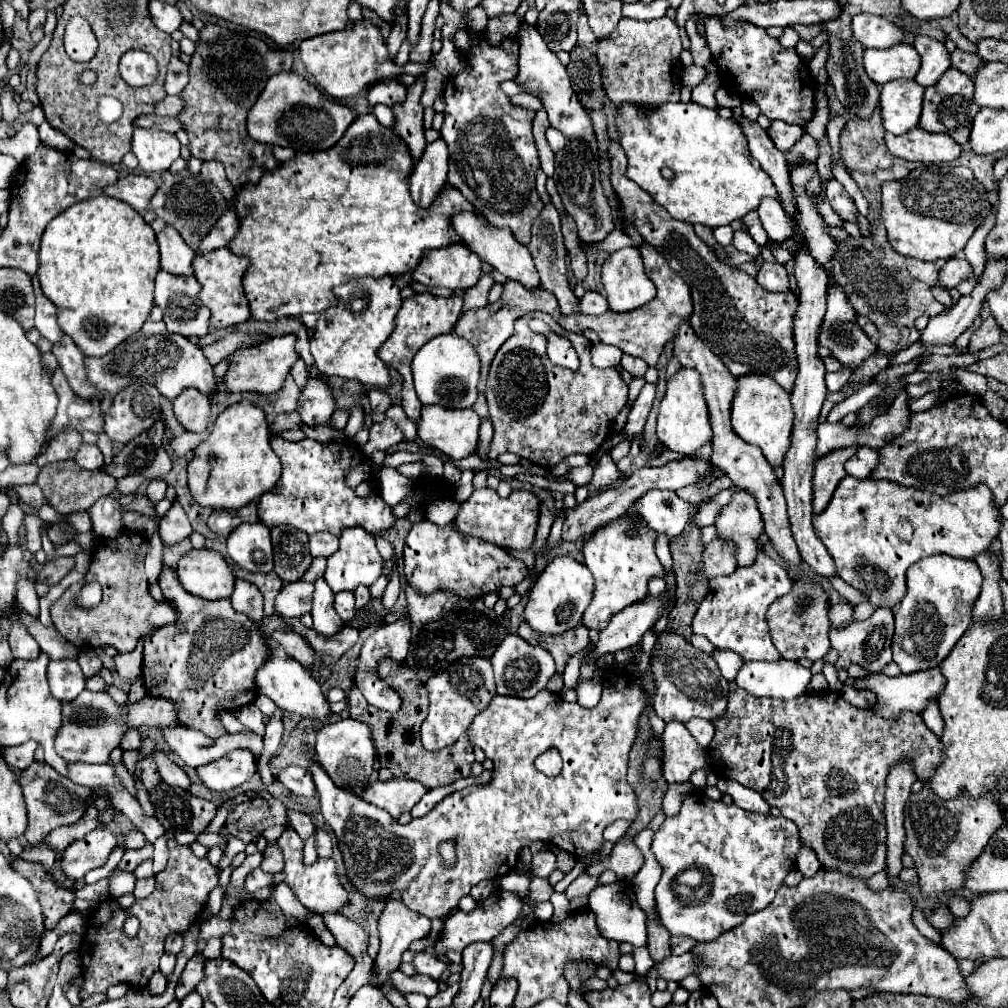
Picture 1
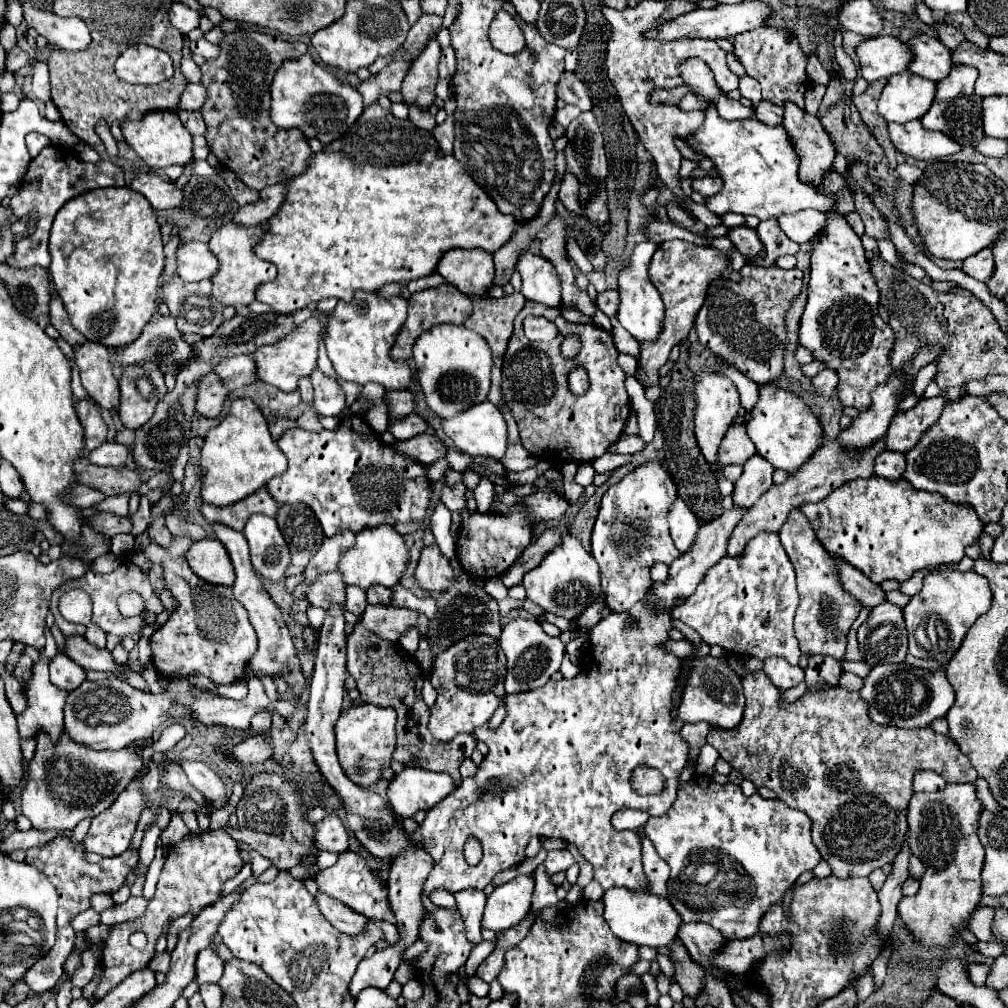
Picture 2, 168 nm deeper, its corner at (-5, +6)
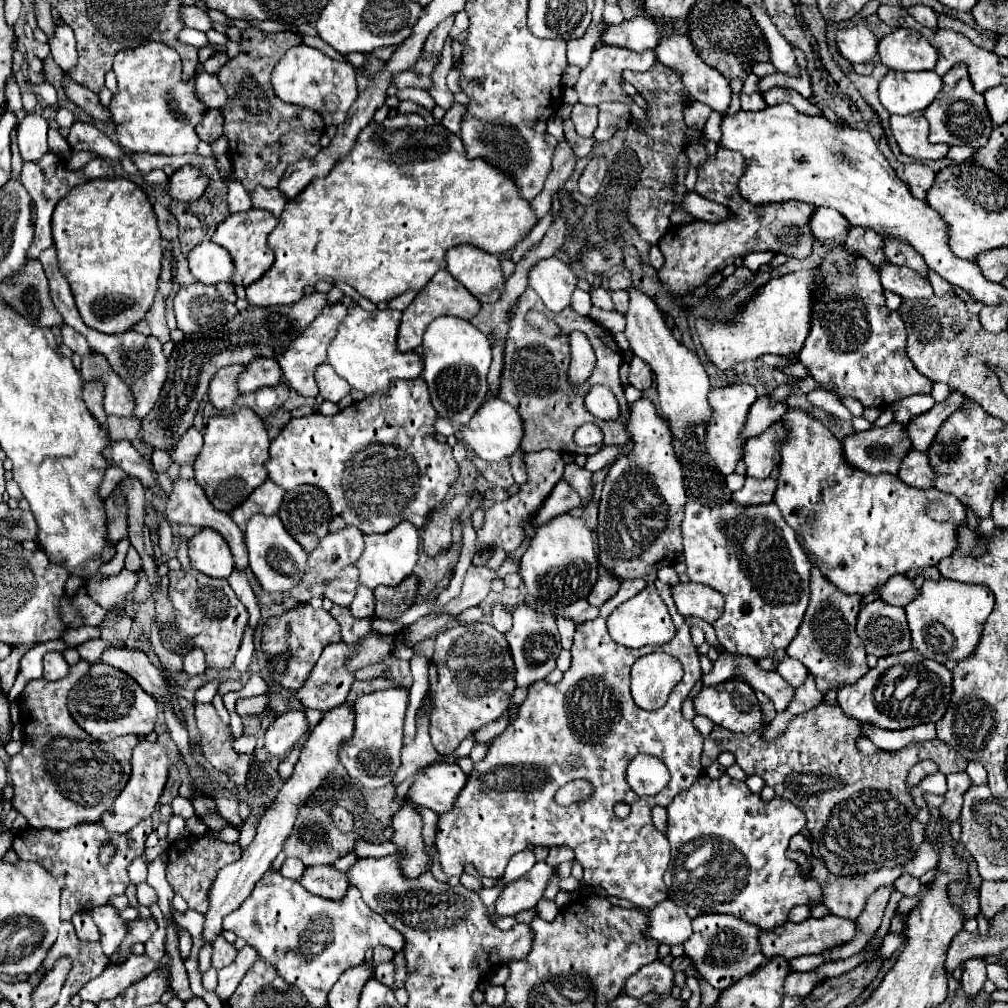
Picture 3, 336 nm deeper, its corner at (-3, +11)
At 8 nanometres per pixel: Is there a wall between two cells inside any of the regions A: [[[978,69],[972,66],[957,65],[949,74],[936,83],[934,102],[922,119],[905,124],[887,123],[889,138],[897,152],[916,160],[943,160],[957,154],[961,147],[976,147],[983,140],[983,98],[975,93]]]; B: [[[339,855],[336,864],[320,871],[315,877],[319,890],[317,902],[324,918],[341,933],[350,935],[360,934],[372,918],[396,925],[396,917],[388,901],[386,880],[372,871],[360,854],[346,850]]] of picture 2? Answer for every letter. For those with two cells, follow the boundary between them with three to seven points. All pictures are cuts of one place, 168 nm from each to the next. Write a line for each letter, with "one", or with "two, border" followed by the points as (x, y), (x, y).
A: two, border (921, 119), (921, 123), (926, 128), (945, 133), (960, 147)
B: two, border (319, 893), (327, 893), (368, 919)

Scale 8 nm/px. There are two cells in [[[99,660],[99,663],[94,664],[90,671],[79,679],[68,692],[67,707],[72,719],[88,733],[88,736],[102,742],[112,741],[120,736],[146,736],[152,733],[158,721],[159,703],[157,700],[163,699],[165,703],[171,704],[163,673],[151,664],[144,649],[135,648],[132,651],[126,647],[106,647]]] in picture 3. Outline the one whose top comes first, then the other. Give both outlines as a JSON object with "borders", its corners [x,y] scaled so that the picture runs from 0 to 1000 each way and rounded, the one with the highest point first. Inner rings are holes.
{"borders":[[[[105,642],[99,650],[98,658],[113,661],[113,663],[128,670],[153,692],[162,693],[170,698],[170,692],[166,687],[166,680],[162,668],[154,660],[150,659],[143,644],[132,646],[125,642]]],[[[95,658],[67,687],[66,701],[71,713],[87,730],[107,736],[119,730],[145,730],[151,727],[157,715],[156,694],[125,668],[113,661]]]]}

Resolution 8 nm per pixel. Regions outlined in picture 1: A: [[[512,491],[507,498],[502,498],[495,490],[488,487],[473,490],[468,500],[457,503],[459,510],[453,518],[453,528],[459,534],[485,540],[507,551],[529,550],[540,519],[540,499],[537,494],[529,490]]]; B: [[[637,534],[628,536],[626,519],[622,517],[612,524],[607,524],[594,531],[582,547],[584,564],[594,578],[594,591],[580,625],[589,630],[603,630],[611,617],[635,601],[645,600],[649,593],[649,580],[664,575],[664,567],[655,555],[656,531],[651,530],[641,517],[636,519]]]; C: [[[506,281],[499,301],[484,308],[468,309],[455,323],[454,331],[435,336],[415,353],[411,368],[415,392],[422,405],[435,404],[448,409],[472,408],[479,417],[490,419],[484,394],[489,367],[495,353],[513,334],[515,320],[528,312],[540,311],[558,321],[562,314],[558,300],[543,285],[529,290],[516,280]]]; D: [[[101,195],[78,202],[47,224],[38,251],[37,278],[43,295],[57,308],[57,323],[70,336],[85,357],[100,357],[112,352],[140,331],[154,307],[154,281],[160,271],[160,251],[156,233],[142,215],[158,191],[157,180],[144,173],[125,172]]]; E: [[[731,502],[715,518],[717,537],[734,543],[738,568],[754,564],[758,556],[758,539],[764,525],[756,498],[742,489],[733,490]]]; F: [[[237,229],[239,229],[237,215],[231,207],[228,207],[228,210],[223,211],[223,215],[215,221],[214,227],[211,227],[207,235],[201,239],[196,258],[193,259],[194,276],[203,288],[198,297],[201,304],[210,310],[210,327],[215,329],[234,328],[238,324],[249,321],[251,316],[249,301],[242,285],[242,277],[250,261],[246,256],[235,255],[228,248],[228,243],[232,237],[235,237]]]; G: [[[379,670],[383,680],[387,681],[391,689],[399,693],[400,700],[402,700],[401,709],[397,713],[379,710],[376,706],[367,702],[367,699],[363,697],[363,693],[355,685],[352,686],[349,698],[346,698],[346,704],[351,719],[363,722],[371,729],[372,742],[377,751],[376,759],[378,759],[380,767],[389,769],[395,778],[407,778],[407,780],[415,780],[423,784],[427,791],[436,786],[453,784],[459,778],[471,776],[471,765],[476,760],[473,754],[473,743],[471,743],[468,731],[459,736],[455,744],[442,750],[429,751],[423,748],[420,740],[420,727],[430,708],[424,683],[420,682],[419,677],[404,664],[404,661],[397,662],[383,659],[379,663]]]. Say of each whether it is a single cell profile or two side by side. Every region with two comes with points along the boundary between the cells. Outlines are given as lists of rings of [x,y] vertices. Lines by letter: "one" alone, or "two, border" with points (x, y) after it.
A: one
B: one
C: two, border (453, 332), (464, 337), (478, 355), (479, 377), (476, 400), (472, 407)
D: two, border (102, 193), (124, 201), (142, 214)
E: one
F: two, border (227, 247), (223, 246), (204, 251), (196, 256)
G: one

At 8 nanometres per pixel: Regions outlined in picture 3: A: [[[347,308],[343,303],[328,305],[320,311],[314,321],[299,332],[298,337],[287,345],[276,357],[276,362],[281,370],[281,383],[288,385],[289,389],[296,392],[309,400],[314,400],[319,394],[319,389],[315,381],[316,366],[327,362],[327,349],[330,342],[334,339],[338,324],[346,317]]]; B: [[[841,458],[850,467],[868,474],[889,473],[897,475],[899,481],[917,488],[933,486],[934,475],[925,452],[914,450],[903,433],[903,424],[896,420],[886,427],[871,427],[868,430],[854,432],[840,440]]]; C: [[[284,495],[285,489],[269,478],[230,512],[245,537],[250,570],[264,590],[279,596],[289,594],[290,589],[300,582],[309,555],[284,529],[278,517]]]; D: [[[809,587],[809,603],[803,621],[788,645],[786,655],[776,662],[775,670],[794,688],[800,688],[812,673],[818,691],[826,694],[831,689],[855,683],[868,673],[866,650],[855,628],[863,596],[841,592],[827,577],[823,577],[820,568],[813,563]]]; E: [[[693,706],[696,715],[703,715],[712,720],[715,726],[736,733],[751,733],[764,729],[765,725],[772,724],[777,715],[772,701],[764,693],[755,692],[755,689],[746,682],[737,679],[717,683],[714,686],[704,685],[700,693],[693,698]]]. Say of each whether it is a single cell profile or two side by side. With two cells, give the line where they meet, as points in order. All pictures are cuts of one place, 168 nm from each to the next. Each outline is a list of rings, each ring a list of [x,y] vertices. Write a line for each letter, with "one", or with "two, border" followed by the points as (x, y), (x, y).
A: one
B: two, border (912, 449), (898, 462), (897, 474)
C: two, border (277, 514), (255, 513), (247, 521), (243, 532)
D: two, border (786, 654), (799, 660), (809, 672)
E: two, border (755, 692), (754, 694), (761, 705), (764, 725)

